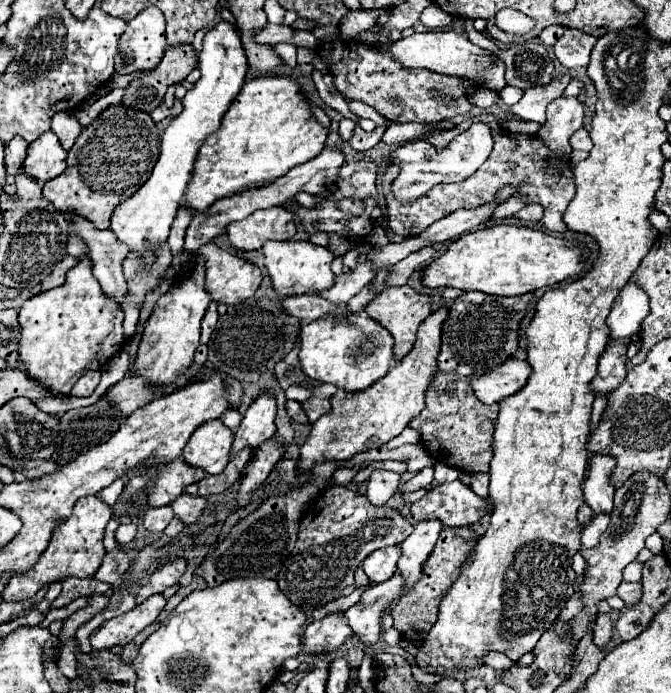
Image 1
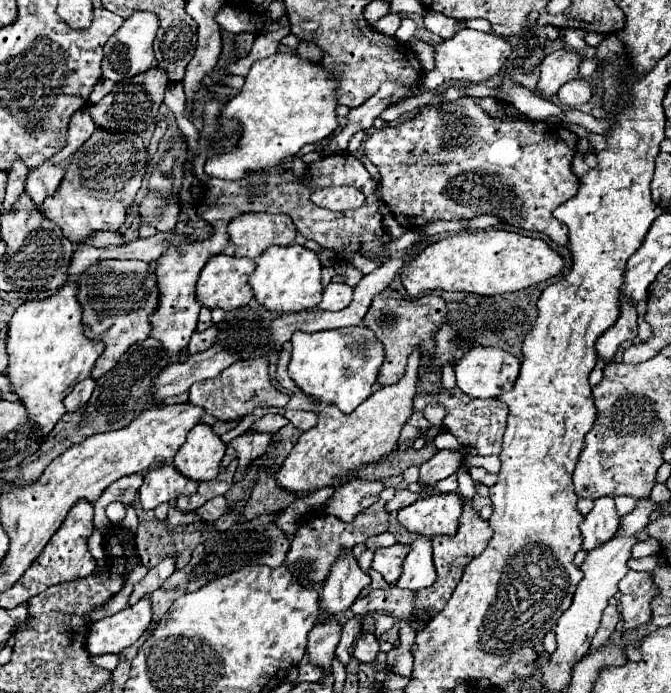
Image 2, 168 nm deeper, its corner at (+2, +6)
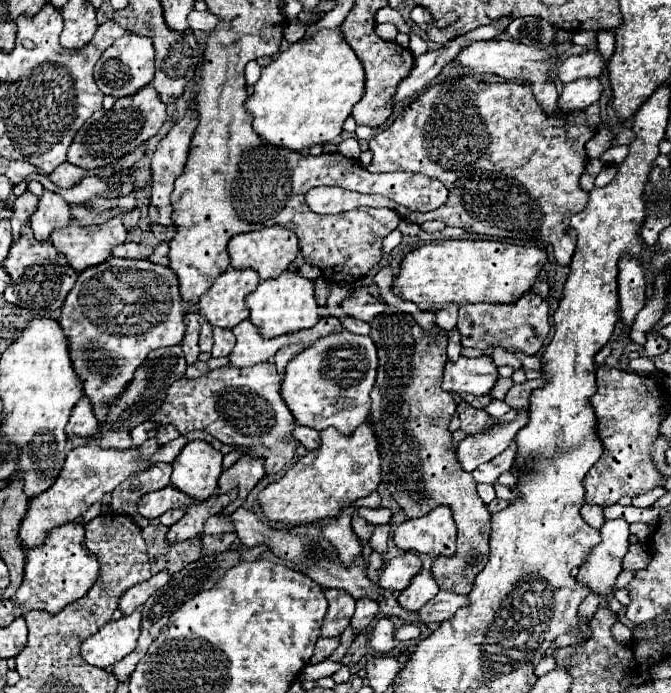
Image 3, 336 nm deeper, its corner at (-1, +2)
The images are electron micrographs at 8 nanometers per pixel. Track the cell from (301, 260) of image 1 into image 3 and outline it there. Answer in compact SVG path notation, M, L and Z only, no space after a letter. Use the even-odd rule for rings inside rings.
M285 270L279 278L261 282L257 290L247 296L245 306L249 310L249 320L259 328L259 334L263 338L293 334L319 322L319 306L313 298L313 280L299 276L297 270Z

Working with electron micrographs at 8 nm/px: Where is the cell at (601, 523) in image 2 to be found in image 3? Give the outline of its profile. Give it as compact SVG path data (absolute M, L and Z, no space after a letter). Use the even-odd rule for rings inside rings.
M605 520L601 526L601 544L591 552L587 564L579 568L577 582L593 594L609 596L623 570L623 556L629 548L629 524L625 520Z

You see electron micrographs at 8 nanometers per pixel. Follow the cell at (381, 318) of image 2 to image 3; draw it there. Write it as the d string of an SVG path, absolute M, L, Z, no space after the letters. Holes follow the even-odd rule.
M393 314L393 316L377 316L371 322L371 338L379 350L379 368L377 380L371 390L371 414L369 422L373 426L373 434L379 442L381 454L381 470L387 480L395 486L395 502L403 508L409 518L417 518L419 504L449 504L453 520L457 524L457 552L451 558L435 558L431 568L432 575L440 589L469 594L473 590L475 576L485 568L489 560L489 510L477 496L477 482L471 474L467 474L457 458L457 450L453 446L453 436L449 432L449 422L455 414L455 400L449 392L441 390L443 366L447 362L447 338L443 330L435 330L433 336L423 334L421 326L411 318L411 314Z

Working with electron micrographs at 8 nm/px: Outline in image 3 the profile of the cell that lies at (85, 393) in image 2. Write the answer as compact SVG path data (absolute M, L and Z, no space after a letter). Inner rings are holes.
M83 396L77 402L77 406L75 406L75 410L73 410L71 418L69 418L65 434L67 434L69 440L73 440L77 436L79 438L89 438L89 436L95 436L97 432L99 432L99 422L95 420L95 414L91 412L89 400Z

